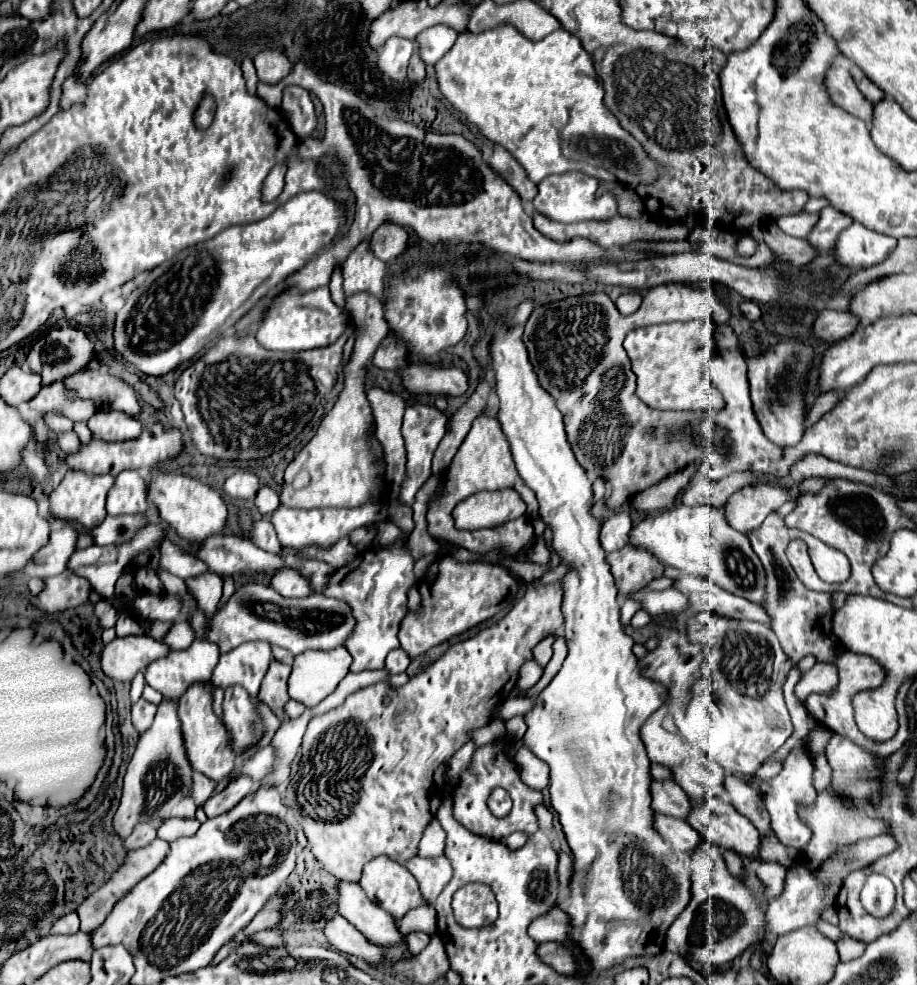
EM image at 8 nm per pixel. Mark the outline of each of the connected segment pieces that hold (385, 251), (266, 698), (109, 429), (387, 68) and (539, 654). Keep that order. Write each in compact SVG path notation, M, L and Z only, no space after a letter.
M384 224L384 228L378 228L372 234L372 250L382 262L390 262L408 248L408 238L406 228Z
M274 660L266 672L266 678L262 682L262 690L258 696L264 704L268 704L276 712L276 716L280 720L284 720L282 718L282 706L288 702L286 680L290 676L290 668L292 668L290 664L282 664L282 662Z
M96 412L88 420L88 428L92 430L92 436L106 442L132 440L144 430L140 420L126 416L124 412Z
M390 36L384 42L384 46L380 48L380 58L378 58L380 72L390 76L392 80L406 78L406 68L408 68L412 50L414 50L412 40L406 40L400 36Z
M548 636L544 638L536 648L534 648L534 660L544 668L550 658L552 658L552 642L554 642L554 636Z

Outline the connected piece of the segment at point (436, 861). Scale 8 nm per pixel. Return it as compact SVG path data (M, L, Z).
M414 856L412 860L406 860L404 866L416 876L420 892L430 904L434 904L436 896L452 878L452 866L446 856L434 856L434 858Z

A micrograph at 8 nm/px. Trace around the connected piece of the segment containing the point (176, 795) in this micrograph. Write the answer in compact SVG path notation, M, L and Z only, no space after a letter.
M162 700L158 704L158 712L154 718L154 724L140 736L136 752L128 764L126 776L124 776L124 790L122 790L122 800L120 808L114 816L114 830L120 838L128 838L138 822L154 822L154 820L166 820L174 816L184 816L184 818L194 818L196 812L196 802L190 794L192 790L192 766L188 764L188 758L184 756L184 736L180 734L180 718L178 718L178 708L176 702L172 700Z

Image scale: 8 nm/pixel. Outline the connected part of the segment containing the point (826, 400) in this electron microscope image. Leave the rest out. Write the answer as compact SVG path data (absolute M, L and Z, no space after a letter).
M824 392L824 396L818 396L808 418L806 418L806 428L810 428L814 424L814 420L818 420L824 412L828 412L836 402L838 402L840 396L832 396L832 392Z

